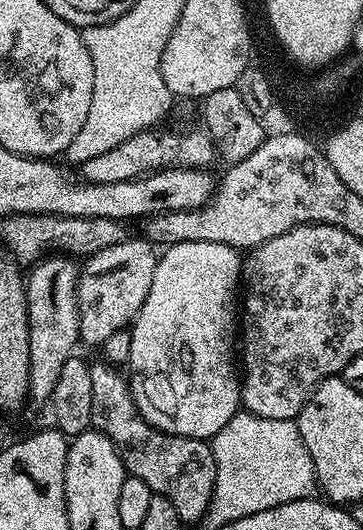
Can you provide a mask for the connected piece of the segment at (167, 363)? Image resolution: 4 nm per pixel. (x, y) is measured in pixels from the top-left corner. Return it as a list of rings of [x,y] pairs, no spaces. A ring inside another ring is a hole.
[[[176,243],[169,246],[159,256],[156,275],[152,275],[152,287],[148,287],[148,299],[144,299],[144,307],[134,316],[129,326],[132,335],[132,355],[128,366],[130,394],[140,411],[140,415],[152,427],[156,427],[165,433],[171,433],[177,437],[201,437],[212,439],[239,413],[242,403],[242,382],[240,369],[236,364],[236,314],[240,309],[240,278],[242,275],[243,258],[239,250],[228,247],[224,243]]]

